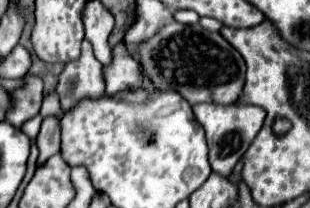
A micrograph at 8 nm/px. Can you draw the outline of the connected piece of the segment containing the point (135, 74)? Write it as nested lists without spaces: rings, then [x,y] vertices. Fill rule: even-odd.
[[[124,43],[112,47],[112,61],[104,65],[102,73],[106,81],[106,93],[118,93],[120,89],[128,89],[128,85],[140,85],[138,63],[126,53]]]

